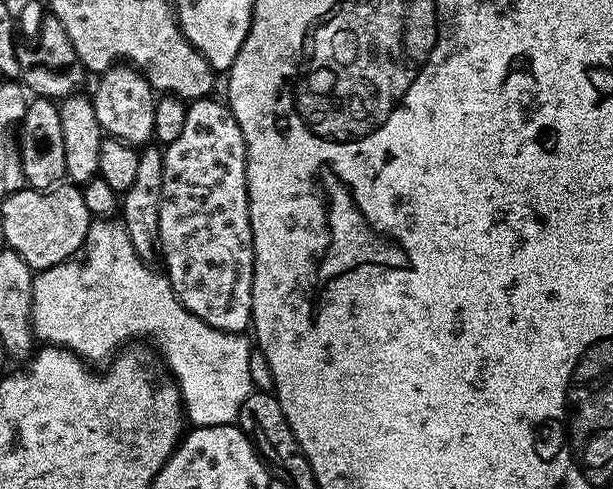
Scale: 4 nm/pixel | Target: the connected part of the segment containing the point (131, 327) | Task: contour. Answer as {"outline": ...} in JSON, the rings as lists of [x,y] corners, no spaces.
{"outline":[[[90,221],[85,242],[76,256],[68,258],[63,264],[55,264],[34,273],[31,292],[34,335],[42,343],[73,351],[78,358],[89,364],[101,361],[104,363],[122,348],[138,340],[148,340],[163,359],[173,381],[177,383],[184,417],[188,421],[190,418],[194,427],[234,425],[239,416],[239,408],[243,408],[243,400],[247,400],[247,396],[254,393],[251,380],[251,356],[254,351],[249,347],[248,337],[245,334],[232,334],[219,328],[211,328],[211,324],[203,324],[203,320],[199,320],[199,316],[191,313],[175,296],[168,277],[164,273],[156,274],[153,270],[156,269],[139,260],[135,248],[131,248],[131,236],[127,236],[124,222]]]}

